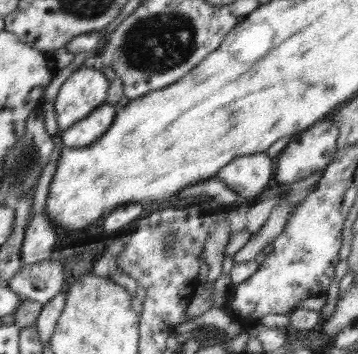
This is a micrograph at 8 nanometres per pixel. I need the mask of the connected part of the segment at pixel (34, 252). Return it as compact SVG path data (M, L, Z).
M44 211L34 214L23 239L21 267L31 266L52 257L56 240L53 228Z

